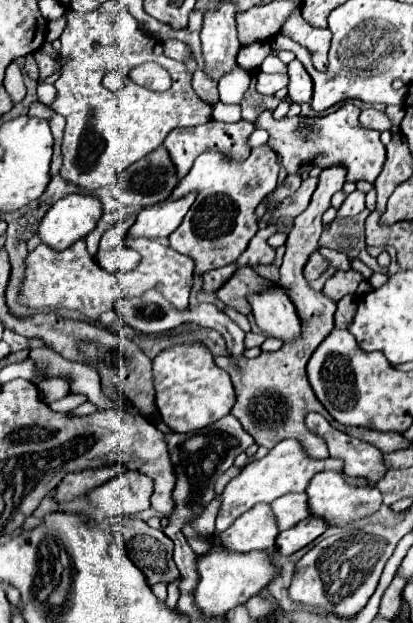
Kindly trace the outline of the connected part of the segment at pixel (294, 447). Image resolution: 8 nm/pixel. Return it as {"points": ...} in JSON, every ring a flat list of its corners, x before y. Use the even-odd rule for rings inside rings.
{"points":[[282,440,280,444,276,444,264,458,250,462,248,466,242,468,242,472,226,486,222,498,222,508,218,512,216,518,216,534,220,536,224,530,228,530,232,526,232,522,242,516,244,512,248,512,254,504,258,502,272,502,276,498,280,498,282,494,288,492,304,492,308,482,312,480,314,474,324,472,324,470,342,470,342,460,340,458,324,458,324,460,314,460,306,454,306,450,302,448,302,444,298,440],[264,496,276,496,276,498,264,498]]}

